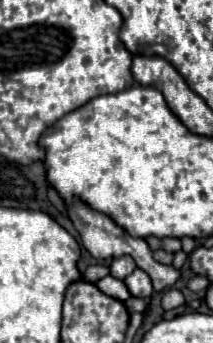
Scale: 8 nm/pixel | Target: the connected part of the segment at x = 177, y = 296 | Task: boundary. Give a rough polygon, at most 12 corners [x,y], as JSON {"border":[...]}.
{"border":[[175,288],[163,294],[161,306],[173,310],[185,302],[183,294]]}

